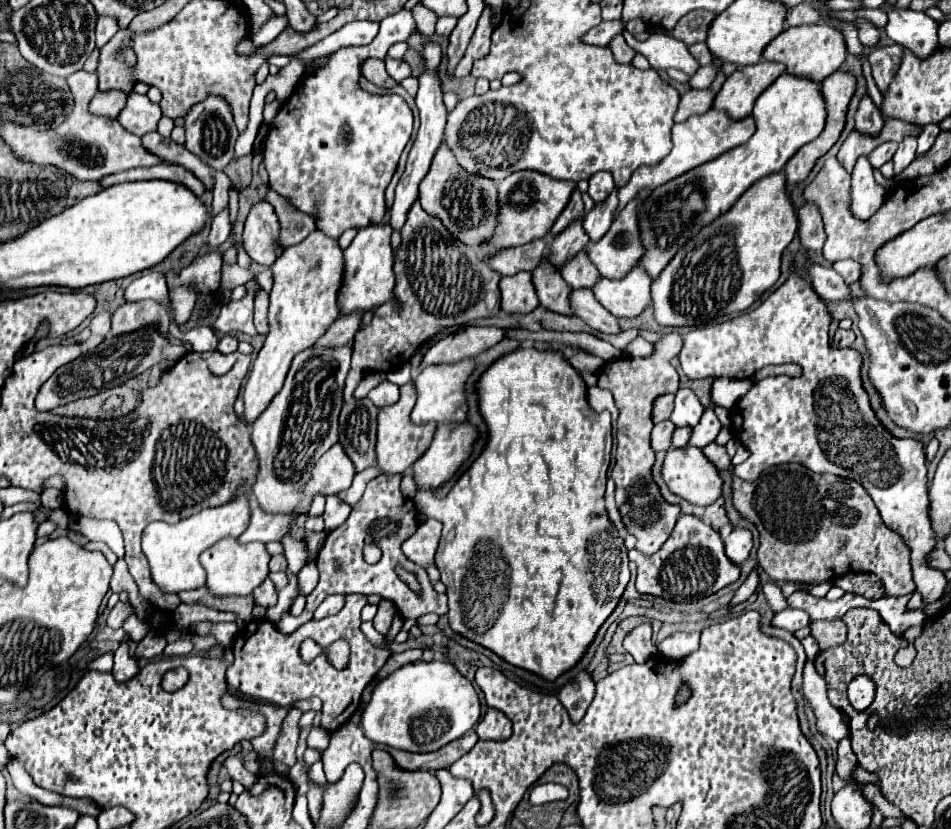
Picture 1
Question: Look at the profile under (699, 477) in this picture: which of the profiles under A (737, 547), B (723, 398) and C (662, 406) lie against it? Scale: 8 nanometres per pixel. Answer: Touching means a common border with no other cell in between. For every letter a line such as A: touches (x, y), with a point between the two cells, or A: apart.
A: apart
B: apart
C: apart

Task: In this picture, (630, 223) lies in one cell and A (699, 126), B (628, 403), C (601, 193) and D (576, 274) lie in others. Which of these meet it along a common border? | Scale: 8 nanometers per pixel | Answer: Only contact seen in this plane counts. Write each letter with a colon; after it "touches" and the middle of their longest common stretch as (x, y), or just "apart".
A: touches (627, 203)
B: apart
C: apart
D: touches (592, 262)

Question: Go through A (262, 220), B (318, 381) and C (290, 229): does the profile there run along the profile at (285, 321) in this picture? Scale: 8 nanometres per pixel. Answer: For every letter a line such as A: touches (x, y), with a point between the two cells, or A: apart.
A: touches (276, 257)
B: touches (290, 366)
C: touches (302, 240)

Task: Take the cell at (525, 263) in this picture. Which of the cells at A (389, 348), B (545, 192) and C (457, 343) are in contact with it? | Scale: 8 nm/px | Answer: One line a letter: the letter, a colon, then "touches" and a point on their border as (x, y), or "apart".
A: touches (492, 268)
B: touches (516, 245)
C: apart

